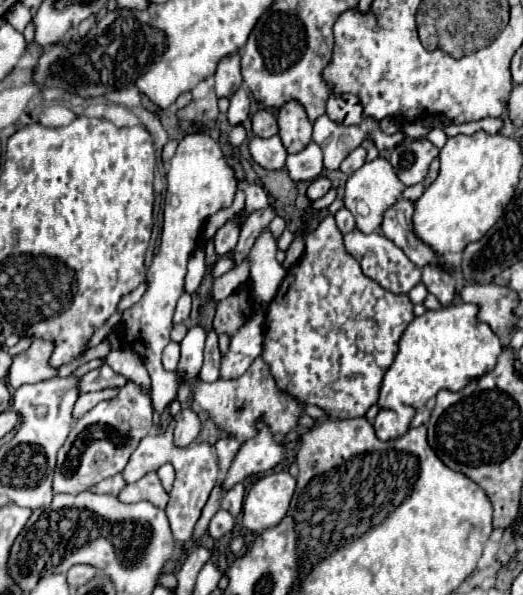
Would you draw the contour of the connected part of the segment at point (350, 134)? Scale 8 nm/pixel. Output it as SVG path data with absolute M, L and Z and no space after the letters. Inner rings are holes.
M323 114L313 124L313 142L319 144L319 148L323 150L327 170L337 170L341 162L349 156L349 152L361 146L367 136L375 142L379 150L393 148L405 138L403 132L397 132L393 136L383 134L379 122L371 120L369 116L363 116L361 122L355 126L341 126L333 122L327 114Z

